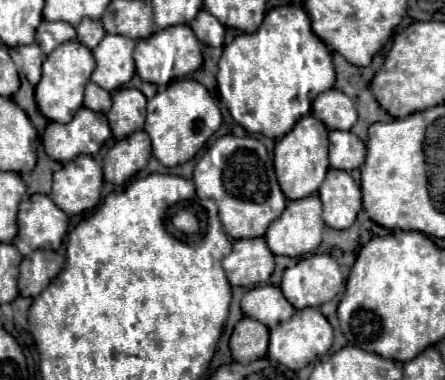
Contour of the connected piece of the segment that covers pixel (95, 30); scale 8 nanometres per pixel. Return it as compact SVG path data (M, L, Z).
M83 19L81 25L77 27L77 39L87 45L89 49L93 49L105 35L105 29L101 25L101 21L93 21L93 19Z

